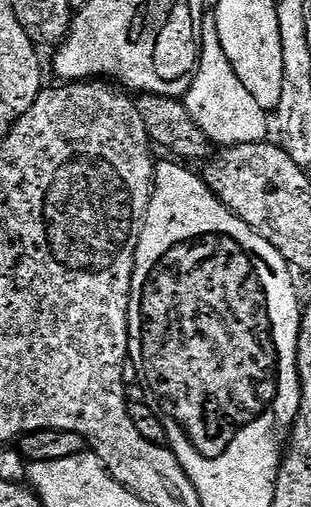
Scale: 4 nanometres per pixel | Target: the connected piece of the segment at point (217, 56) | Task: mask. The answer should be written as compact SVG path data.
M206 22L201 40L201 61L197 64L193 84L183 96L183 102L199 129L213 145L222 143L222 148L228 149L248 143L264 143L270 138L270 116L261 108L259 101L247 93L243 81L239 81L239 73L235 73L231 61L227 61L227 53L223 53L223 45L219 41L216 22Z

